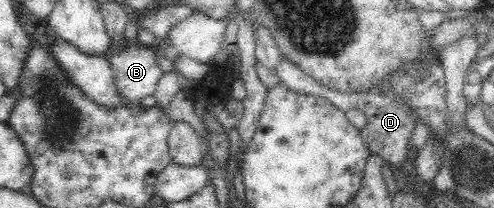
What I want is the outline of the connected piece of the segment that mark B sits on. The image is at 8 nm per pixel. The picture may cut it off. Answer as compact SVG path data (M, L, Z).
M133 42L109 57L114 86L123 102L138 106L143 98L155 93L155 85L163 73L156 61L159 52L159 47Z

